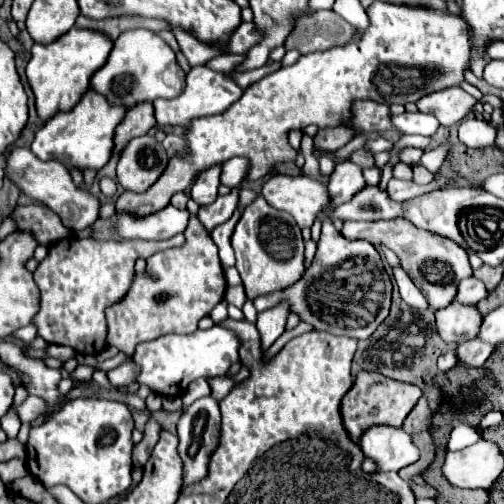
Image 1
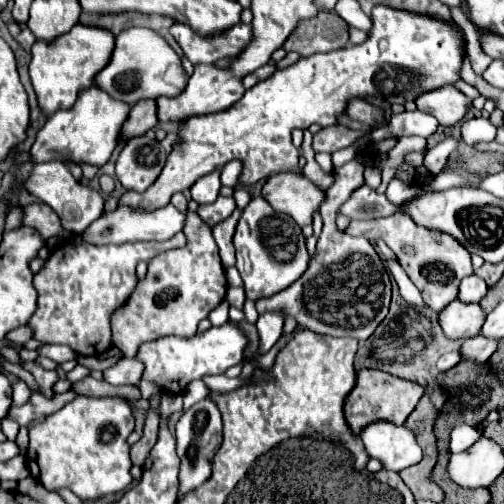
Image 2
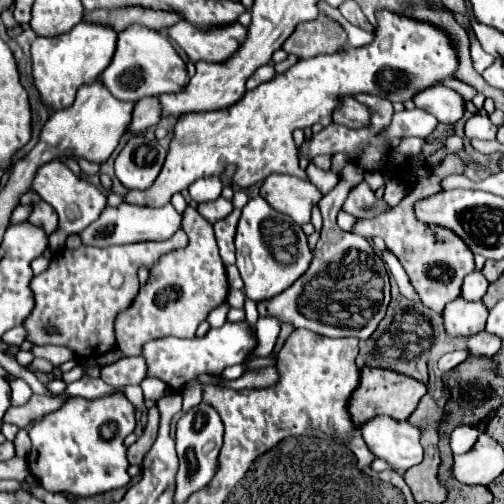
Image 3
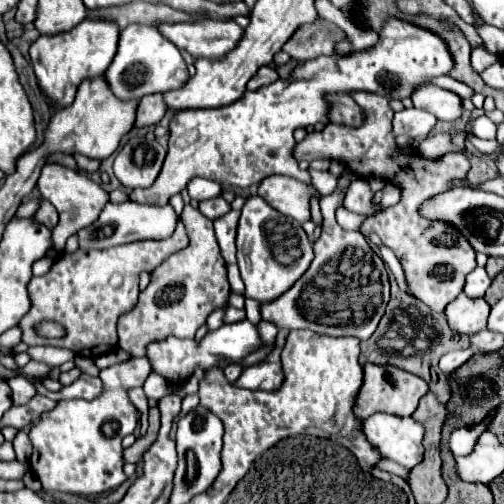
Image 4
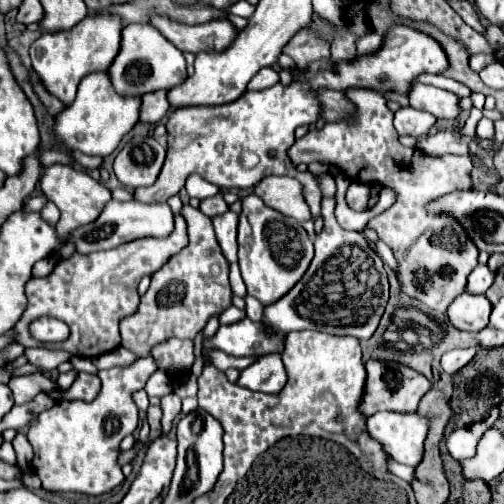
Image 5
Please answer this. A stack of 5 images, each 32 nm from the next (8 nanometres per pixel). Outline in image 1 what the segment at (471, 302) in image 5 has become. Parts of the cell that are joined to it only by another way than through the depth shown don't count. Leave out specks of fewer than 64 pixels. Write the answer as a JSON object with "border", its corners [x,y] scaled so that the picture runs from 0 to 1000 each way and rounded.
{"border":[[[897,599],[885,611],[865,615],[865,651],[869,651],[869,663],[889,683],[917,683],[921,675],[937,675],[948,663],[952,643],[956,643],[956,627],[944,615],[944,607],[917,607],[909,599]]]}

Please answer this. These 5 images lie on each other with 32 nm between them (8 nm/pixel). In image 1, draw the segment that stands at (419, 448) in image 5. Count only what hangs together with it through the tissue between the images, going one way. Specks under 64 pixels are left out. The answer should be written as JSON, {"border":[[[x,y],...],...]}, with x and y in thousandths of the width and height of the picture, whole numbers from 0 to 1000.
{"border":[[[738,845],[718,861],[714,889],[722,909],[746,917],[750,937],[790,937],[794,929],[829,913],[829,889],[798,849]]]}

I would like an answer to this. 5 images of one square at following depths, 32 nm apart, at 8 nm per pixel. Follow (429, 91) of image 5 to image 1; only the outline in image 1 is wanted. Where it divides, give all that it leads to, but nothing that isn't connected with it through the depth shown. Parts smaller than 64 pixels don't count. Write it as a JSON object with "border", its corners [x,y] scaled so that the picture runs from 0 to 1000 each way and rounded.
{"border":[[[885,175],[881,183],[861,183],[829,198],[829,218],[861,226],[877,250],[909,246],[929,222],[940,218],[944,194],[925,187],[917,175]]]}

